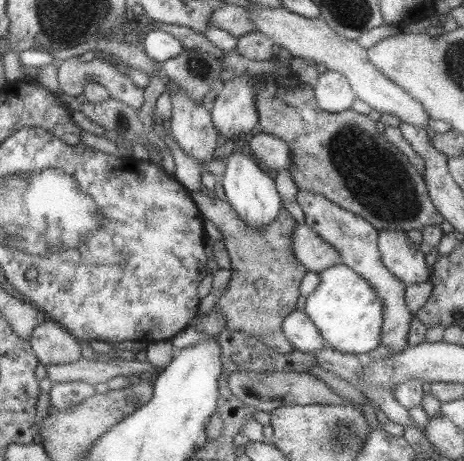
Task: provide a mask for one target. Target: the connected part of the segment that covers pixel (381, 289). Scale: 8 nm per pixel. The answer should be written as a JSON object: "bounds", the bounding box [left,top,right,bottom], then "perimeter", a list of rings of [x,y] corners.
{"bounds":[295,190,412,356],"perimeter":[[[299,190],[295,195],[295,200],[301,207],[304,214],[304,223],[306,223],[324,242],[332,245],[342,264],[348,266],[360,275],[365,281],[370,283],[374,289],[374,294],[380,298],[383,303],[383,321],[380,328],[380,345],[388,348],[387,356],[400,354],[407,343],[407,336],[412,314],[405,306],[404,293],[406,285],[400,282],[394,274],[382,264],[377,247],[378,229],[375,229],[369,222],[366,222],[361,216],[352,214],[338,204],[330,202],[322,194],[310,192],[310,190]]]}

